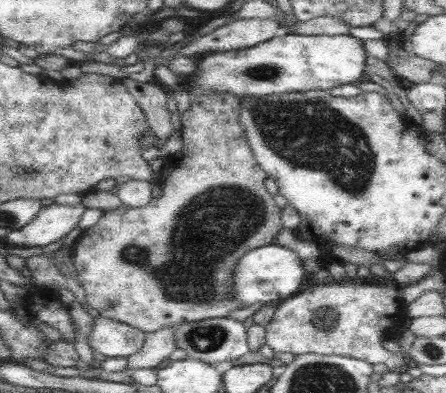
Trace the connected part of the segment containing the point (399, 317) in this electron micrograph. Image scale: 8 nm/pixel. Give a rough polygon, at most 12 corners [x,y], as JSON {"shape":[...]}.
{"shape":[[329,278],[279,301],[275,353],[412,364],[381,344],[407,323],[390,282]]}

